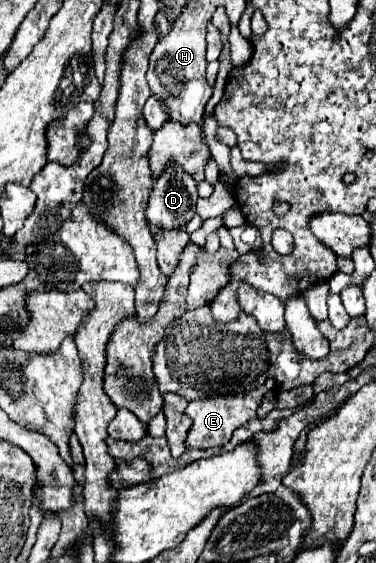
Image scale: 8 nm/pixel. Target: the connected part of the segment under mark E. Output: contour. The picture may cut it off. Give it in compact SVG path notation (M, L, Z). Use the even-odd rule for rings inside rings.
M271 378L267 379L265 384L257 389L249 392L238 394L219 394L219 396L211 396L211 398L203 398L203 400L191 400L187 406L187 412L193 420L193 426L189 430L189 438L187 438L187 448L215 448L215 446L225 446L231 438L231 434L247 424L249 420L255 418L255 408L247 406L247 402L251 398L263 398L268 390L275 387L275 381Z

